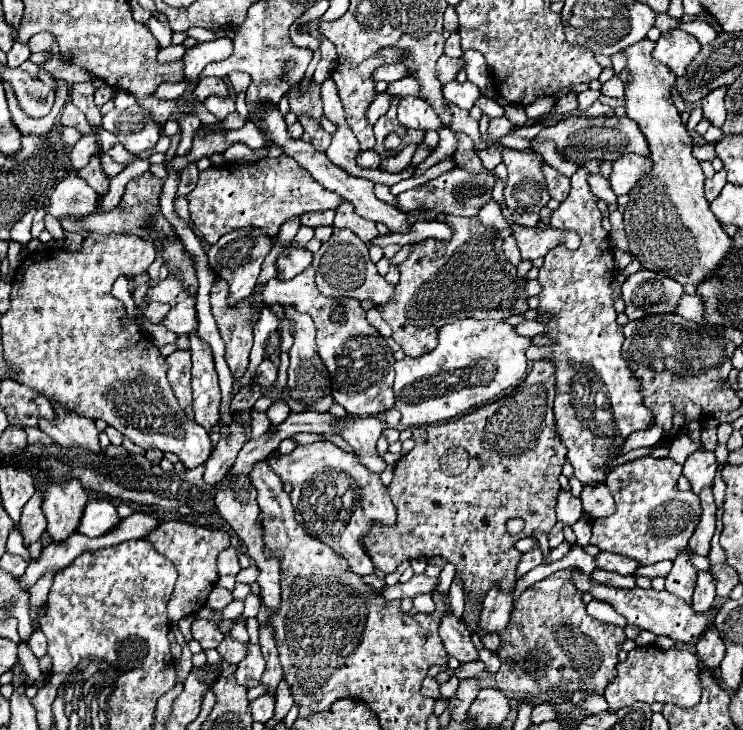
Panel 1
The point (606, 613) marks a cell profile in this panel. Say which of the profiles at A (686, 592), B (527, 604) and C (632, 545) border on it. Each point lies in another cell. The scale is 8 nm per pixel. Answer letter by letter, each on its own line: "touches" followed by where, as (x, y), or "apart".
A: apart
B: touches (600, 620)
C: apart

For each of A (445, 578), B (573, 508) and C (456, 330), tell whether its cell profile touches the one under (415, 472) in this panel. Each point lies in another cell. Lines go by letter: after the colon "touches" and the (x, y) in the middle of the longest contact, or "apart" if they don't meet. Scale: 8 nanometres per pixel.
A: touches (454, 567)
B: touches (555, 505)
C: touches (457, 416)

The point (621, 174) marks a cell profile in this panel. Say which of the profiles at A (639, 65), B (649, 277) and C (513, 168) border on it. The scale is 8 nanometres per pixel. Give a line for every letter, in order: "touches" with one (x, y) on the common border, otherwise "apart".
A: touches (644, 176)
B: apart
C: apart

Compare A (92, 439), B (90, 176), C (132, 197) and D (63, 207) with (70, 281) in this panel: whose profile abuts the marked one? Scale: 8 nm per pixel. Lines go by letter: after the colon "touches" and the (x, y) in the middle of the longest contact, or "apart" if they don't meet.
A: touches (74, 412)
B: apart
C: touches (120, 232)
D: apart

